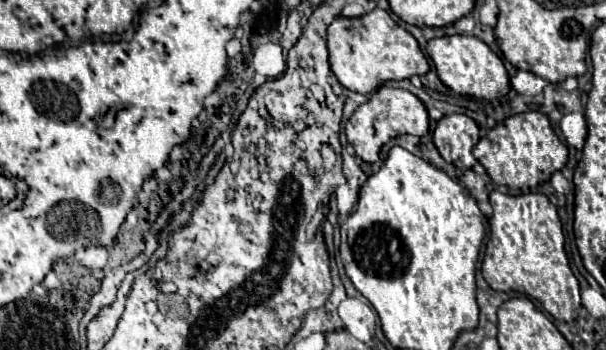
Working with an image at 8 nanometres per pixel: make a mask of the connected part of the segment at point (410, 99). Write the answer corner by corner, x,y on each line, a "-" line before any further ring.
381,86
371,100
361,104
351,120
345,126
347,140
355,148
355,154
363,158
365,162
377,162
379,160
379,150
385,142
391,138
403,136
403,134
413,134
413,136
425,136
429,134
429,114
425,104
411,92
407,90
397,90
389,86

